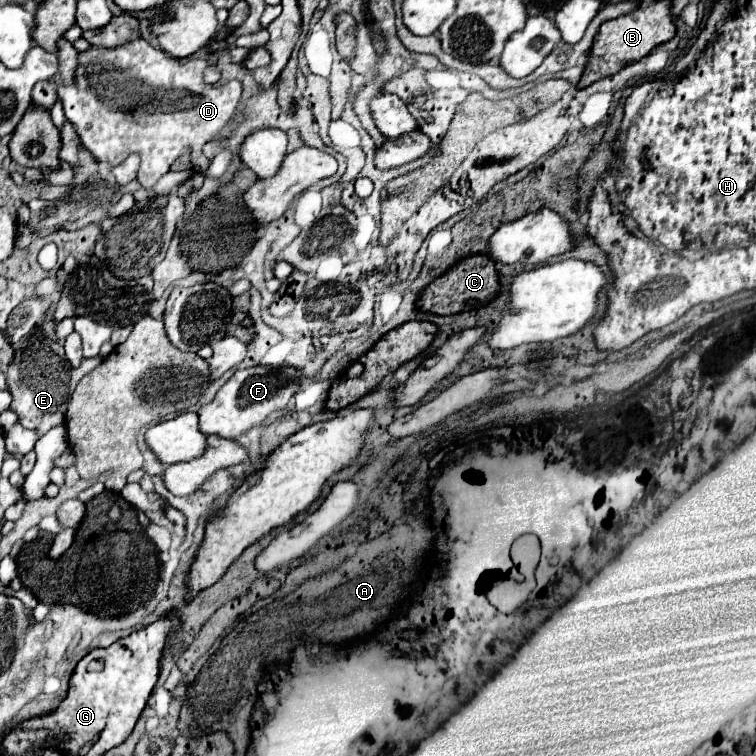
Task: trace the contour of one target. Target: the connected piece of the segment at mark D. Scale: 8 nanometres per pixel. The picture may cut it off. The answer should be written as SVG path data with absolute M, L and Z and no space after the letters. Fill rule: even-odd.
M142 38L112 50L90 48L80 52L78 60L76 84L60 86L58 98L66 118L76 126L84 148L96 162L114 168L130 154L138 154L138 182L144 188L154 186L184 152L190 152L192 168L204 172L202 146L218 138L236 116L242 96L240 80L208 84L204 80L204 70L212 66L210 62L192 58L186 64L178 64ZM94 84L102 88L94 88ZM122 84L124 88L118 88L114 94L110 92L110 86Z

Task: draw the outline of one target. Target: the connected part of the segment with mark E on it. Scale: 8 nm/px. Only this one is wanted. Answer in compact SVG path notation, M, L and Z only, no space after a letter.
M38 330L32 332L26 342L16 348L14 360L8 366L6 378L12 394L12 410L18 414L18 422L24 428L36 428L40 434L46 434L50 428L64 424L64 416L68 410L68 400L80 382L80 378L92 372L102 360L100 358L84 358L78 368L68 364L64 348L56 340L48 340L48 336Z

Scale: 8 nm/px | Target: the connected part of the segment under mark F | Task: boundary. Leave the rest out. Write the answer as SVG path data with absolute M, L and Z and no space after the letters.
M252 366L236 370L234 376L218 390L216 398L198 410L200 430L204 434L218 434L222 438L238 438L250 428L264 424L272 412L286 408L298 390L296 384L300 384L300 372L296 372L296 368Z

